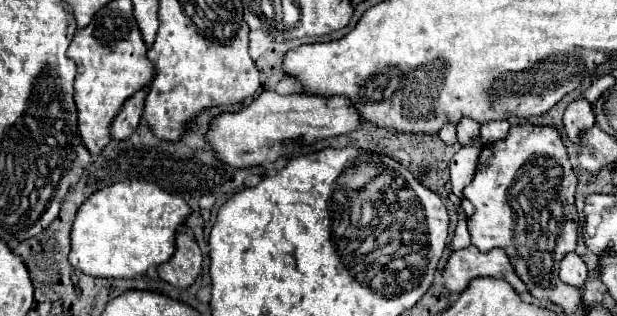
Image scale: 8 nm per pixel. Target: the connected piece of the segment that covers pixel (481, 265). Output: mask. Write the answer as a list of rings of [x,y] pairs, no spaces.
[[[468,246],[468,248],[452,252],[452,256],[448,258],[448,262],[446,262],[444,270],[442,270],[444,288],[450,294],[464,292],[468,282],[478,278],[478,276],[508,278],[508,282],[518,290],[520,296],[528,294],[526,284],[518,278],[508,254],[502,252],[502,250],[480,252],[478,248]]]

